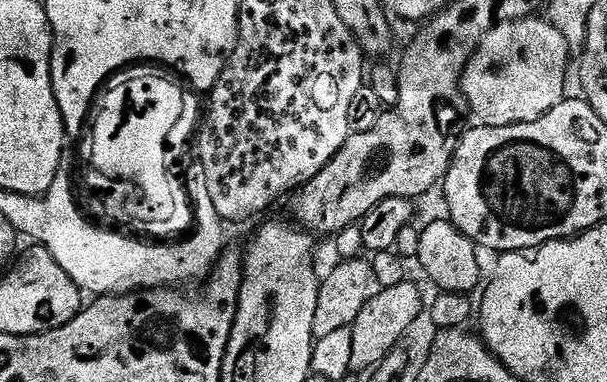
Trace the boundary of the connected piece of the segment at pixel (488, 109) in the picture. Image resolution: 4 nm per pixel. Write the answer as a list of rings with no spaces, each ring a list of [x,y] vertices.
[[[526,18],[508,20],[497,24],[475,50],[461,80],[461,91],[465,93],[470,113],[478,116],[482,125],[490,128],[502,128],[512,124],[526,124],[543,118],[555,106],[566,99],[565,79],[569,76],[570,44],[565,40],[565,33],[545,18]]]

